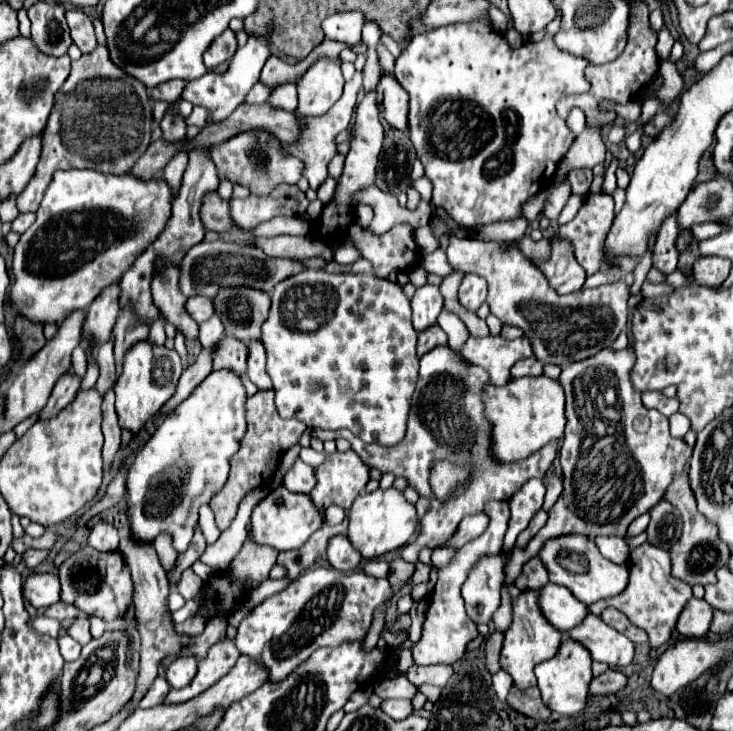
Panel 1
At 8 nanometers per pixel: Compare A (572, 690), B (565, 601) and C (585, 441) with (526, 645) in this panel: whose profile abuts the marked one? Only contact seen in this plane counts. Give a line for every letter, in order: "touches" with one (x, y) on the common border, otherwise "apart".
A: touches (546, 660)
B: touches (546, 617)
C: touches (511, 616)

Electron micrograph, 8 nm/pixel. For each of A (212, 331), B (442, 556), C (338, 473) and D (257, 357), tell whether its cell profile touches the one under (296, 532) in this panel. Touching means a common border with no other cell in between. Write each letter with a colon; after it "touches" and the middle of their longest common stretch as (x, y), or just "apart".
A: apart
B: apart
C: touches (314, 503)
D: apart

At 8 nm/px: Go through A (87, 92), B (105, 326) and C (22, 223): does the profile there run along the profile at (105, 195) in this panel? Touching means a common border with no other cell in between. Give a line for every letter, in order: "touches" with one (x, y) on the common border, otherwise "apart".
A: touches (76, 168)
B: touches (98, 294)
C: touches (31, 224)

